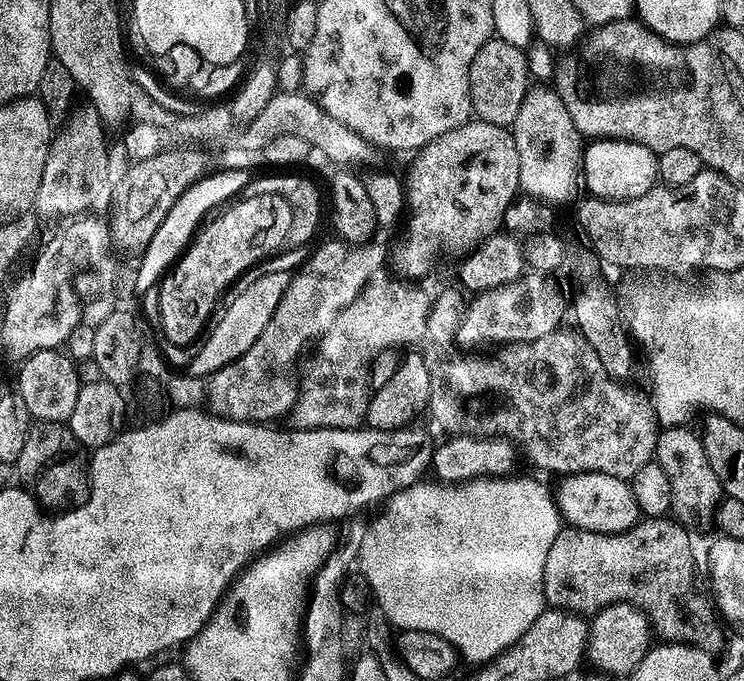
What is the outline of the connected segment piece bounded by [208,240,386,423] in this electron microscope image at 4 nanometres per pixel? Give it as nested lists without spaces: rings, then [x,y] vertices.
[[[372,240],[355,247],[347,266],[336,270],[334,275],[309,272],[293,275],[291,284],[258,340],[236,361],[222,367],[209,379],[209,411],[224,420],[248,423],[276,422],[282,416],[287,417],[299,396],[299,387],[292,374],[294,362],[308,342],[319,341],[335,327],[342,310],[348,309],[357,300],[380,274],[378,272],[385,262],[385,248],[378,240]]]

